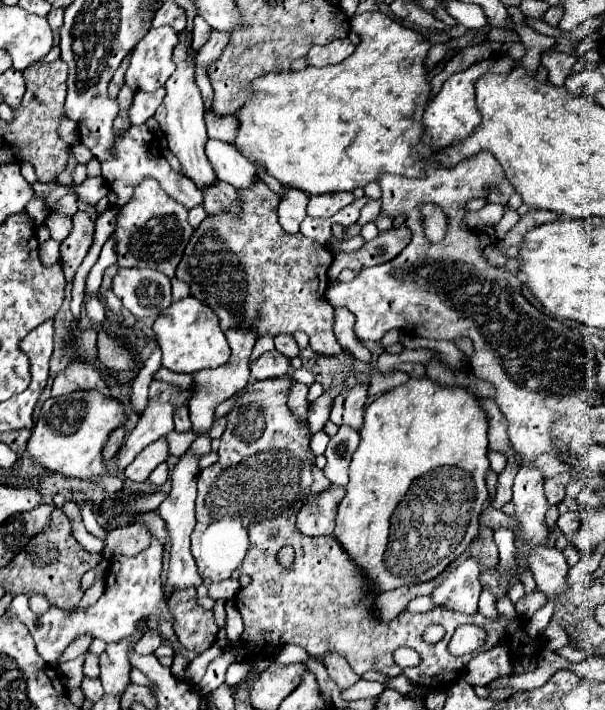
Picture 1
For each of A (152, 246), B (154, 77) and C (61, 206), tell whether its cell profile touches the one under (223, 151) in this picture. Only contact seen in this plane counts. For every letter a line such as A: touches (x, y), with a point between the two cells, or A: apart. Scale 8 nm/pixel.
A: apart
B: apart
C: apart

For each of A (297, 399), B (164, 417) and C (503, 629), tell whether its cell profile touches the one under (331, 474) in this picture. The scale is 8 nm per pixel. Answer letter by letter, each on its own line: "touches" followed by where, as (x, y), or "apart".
A: apart
B: apart
C: touches (325, 477)

